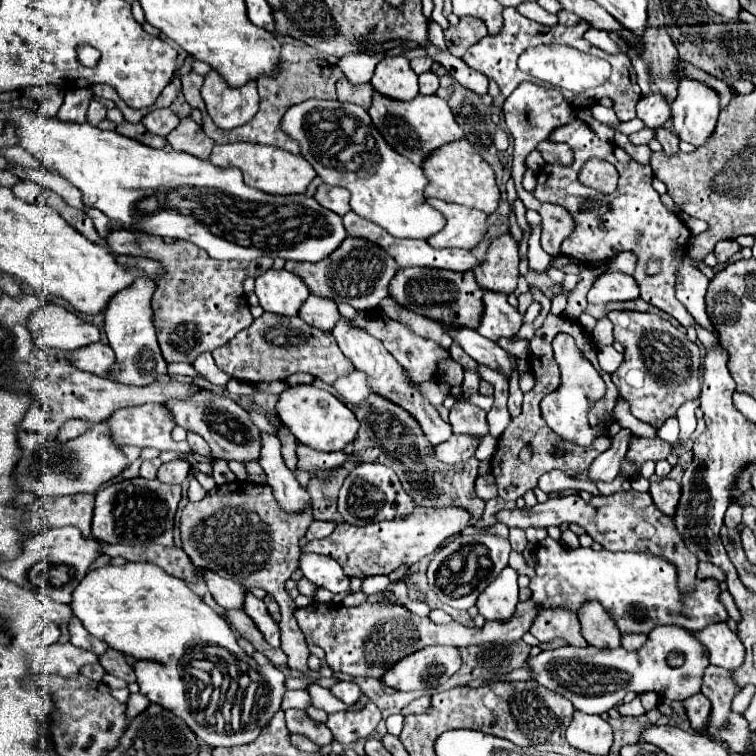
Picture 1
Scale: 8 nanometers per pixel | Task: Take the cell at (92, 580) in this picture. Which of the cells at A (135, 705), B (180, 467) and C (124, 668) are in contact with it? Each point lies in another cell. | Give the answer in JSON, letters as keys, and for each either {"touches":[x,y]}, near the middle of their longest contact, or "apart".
{"A":{"touches":[146,696]},"B":"apart","C":{"touches":[117,650]}}

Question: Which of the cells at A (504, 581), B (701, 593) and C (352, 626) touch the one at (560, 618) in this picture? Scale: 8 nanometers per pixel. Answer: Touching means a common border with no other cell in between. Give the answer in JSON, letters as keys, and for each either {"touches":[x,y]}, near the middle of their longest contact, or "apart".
{"A":"apart","B":{"touches":[560,607]},"C":{"touches":[533,620]}}

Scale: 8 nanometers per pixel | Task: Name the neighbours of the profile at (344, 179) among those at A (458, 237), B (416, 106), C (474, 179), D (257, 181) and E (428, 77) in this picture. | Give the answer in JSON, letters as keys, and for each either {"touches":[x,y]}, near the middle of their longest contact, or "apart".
{"A":{"touches":[441,213]},"B":{"touches":[389,143]},"C":{"touches":[427,182]},"D":{"touches":[309,163]},"E":"apart"}

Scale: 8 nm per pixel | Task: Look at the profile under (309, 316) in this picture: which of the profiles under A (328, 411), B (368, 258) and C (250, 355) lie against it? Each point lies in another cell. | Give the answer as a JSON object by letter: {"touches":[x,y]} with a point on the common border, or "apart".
{"A":"apart","B":{"touches":[324,297]},"C":{"touches":[312,325]}}

